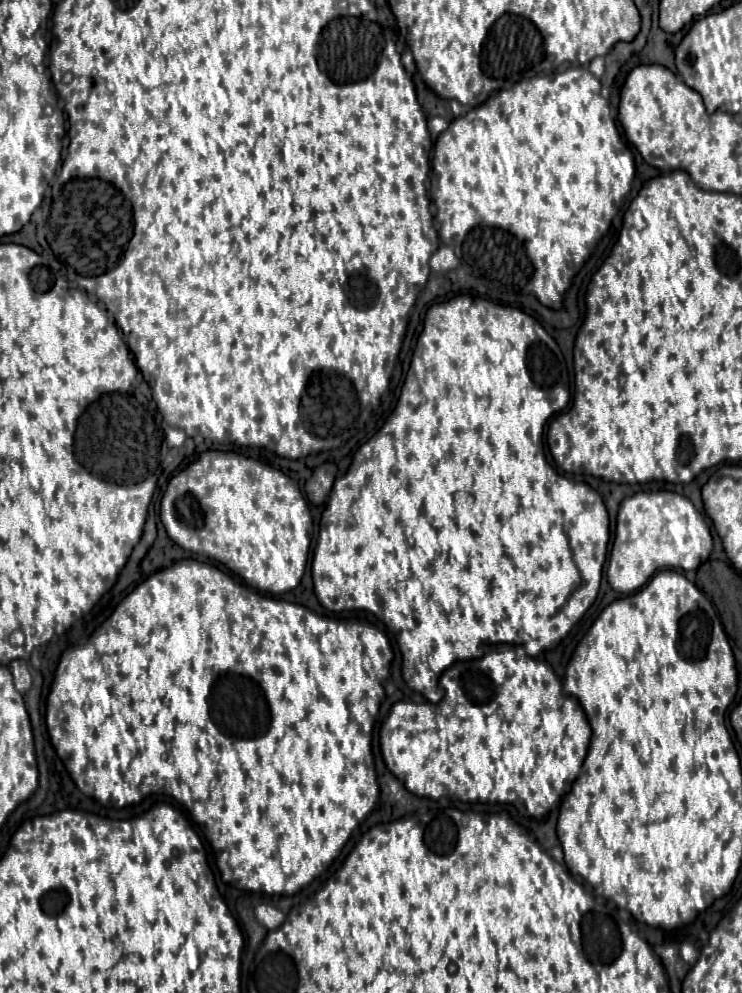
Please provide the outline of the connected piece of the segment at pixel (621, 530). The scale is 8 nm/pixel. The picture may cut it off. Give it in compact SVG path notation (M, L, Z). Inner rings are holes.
M669 490L637 492L627 496L619 506L607 580L619 594L633 594L659 570L695 570L709 558L711 550L713 538L709 526L689 498Z

